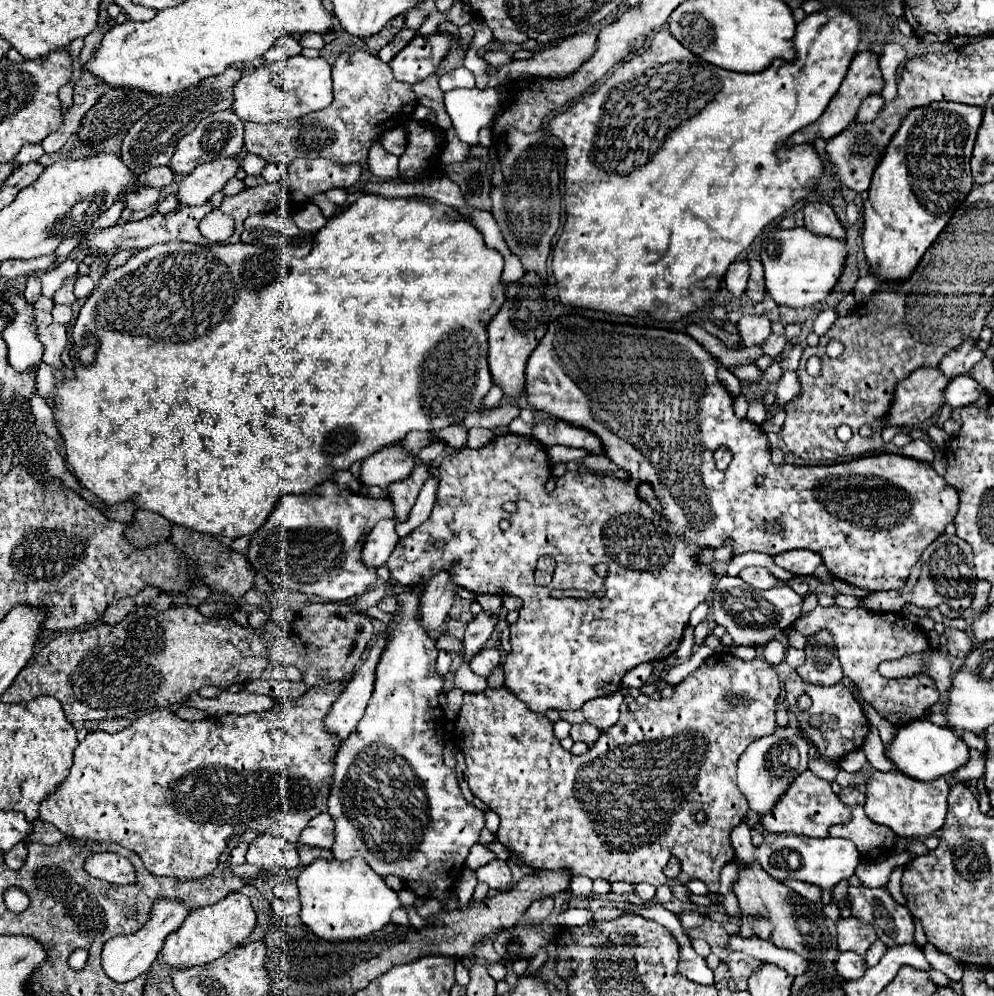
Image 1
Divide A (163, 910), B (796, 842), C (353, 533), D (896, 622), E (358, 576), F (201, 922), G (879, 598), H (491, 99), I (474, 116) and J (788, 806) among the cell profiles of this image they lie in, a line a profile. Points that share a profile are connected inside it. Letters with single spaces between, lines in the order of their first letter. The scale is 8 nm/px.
A
B
C E
D
F
G
H I
J

